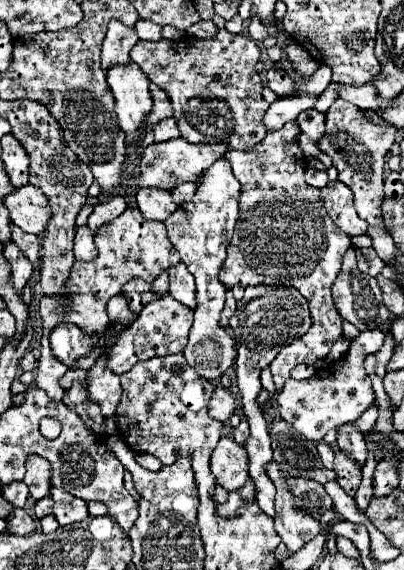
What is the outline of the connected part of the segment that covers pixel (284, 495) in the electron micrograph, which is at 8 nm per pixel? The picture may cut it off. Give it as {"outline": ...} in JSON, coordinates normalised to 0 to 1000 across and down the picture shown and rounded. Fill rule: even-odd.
{"outline":[[[671,812],[666,819],[666,833],[671,844],[686,854],[686,868],[681,868],[681,928],[691,935],[691,942],[700,946],[700,953],[710,956],[715,970],[735,970],[760,949],[770,949],[775,942],[785,942],[790,935],[814,935],[819,925],[800,925],[795,918],[785,918],[775,907],[755,904],[750,896],[740,896],[730,889],[730,875],[710,858],[705,837],[696,833],[691,819],[681,819],[681,812]]]}

